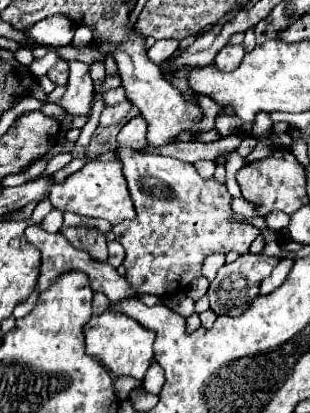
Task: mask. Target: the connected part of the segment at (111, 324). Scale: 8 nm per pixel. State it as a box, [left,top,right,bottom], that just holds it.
[86,313,154,381]

